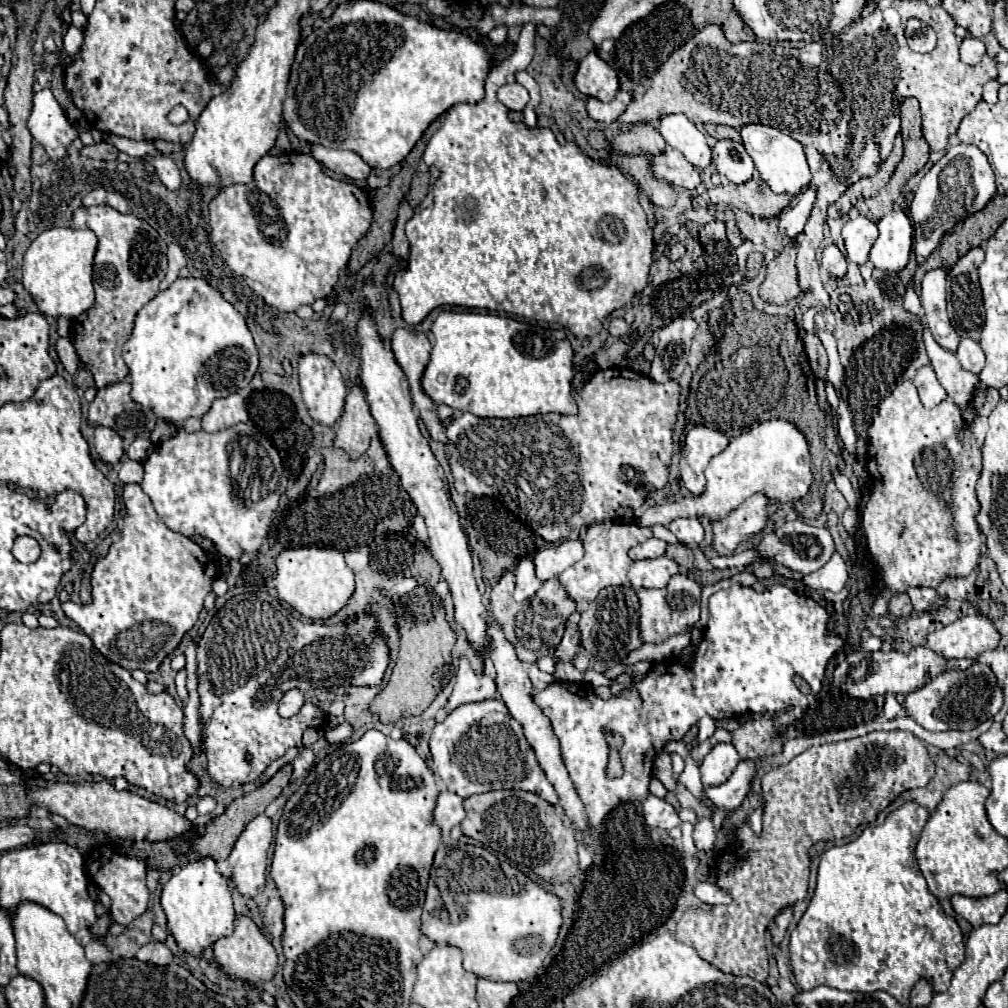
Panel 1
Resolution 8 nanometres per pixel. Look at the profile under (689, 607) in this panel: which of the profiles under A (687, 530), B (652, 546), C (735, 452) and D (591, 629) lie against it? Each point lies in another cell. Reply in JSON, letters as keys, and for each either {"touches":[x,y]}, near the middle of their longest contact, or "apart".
{"A":"apart","B":"apart","C":"apart","D":{"touches":[638,616]}}

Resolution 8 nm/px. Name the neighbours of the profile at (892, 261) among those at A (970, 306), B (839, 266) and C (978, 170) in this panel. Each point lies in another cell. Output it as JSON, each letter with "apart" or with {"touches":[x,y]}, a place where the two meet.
{"A":"apart","B":"apart","C":{"touches":[913,232]}}

